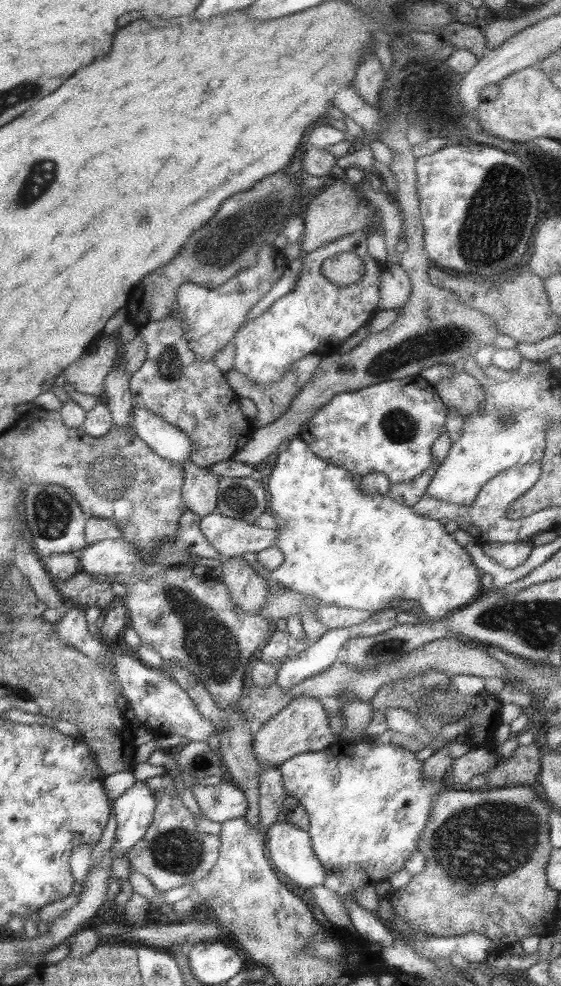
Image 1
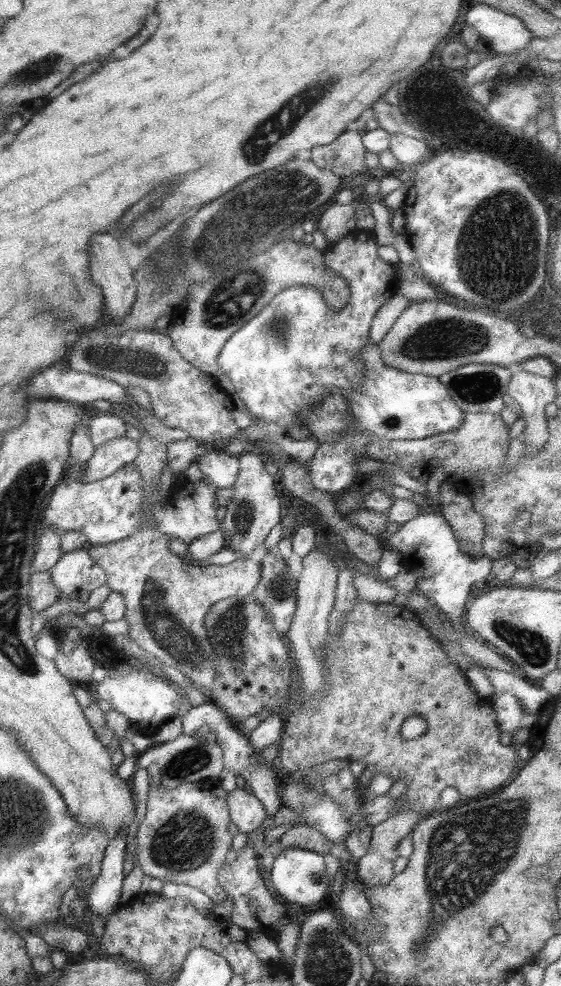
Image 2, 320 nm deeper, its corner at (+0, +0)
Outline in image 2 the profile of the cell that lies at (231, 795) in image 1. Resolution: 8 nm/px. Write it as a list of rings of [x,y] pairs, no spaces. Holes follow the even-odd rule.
[[[241,787],[225,795],[230,821],[239,833],[248,834],[263,822],[266,812],[256,796]]]

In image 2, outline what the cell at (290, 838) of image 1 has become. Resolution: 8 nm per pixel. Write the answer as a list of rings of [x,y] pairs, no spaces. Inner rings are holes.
[[[299,848],[283,849],[274,856],[269,870],[269,882],[277,894],[277,899],[296,909],[319,902],[331,885],[331,880],[324,874],[320,851]]]

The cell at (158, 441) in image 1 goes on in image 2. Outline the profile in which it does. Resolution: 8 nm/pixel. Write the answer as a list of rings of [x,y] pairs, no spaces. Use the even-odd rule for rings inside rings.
[[[207,449],[192,460],[192,466],[201,472],[204,478],[217,489],[229,489],[238,473],[238,455],[229,455],[223,451]]]

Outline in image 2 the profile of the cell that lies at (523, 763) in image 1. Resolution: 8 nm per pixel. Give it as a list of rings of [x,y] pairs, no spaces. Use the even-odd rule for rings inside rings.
[[[356,596],[340,622],[336,635],[327,635],[322,644],[322,665],[326,670],[323,696],[309,704],[305,702],[285,718],[277,762],[281,770],[296,775],[329,760],[347,759],[362,762],[365,767],[373,765],[373,776],[385,773],[391,782],[406,784],[399,798],[401,807],[372,827],[369,847],[356,862],[358,881],[365,886],[384,885],[394,875],[392,862],[398,857],[399,840],[411,833],[412,826],[422,816],[434,812],[433,806],[443,788],[455,788],[463,801],[504,787],[515,770],[518,754],[514,744],[504,747],[498,742],[500,731],[495,723],[491,697],[483,698],[471,690],[464,672],[446,657],[433,635],[416,622],[404,605],[373,603]],[[409,716],[419,716],[426,721],[425,733],[414,741],[405,741],[400,736],[401,724]]]

